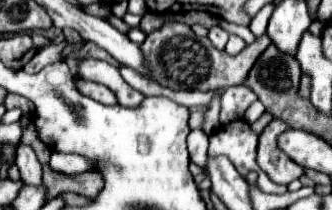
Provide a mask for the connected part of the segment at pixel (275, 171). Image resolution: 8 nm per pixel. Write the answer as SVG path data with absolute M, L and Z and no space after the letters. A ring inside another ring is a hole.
M273 118L259 136L257 164L273 182L279 184L289 184L291 180L303 176L305 172L283 150L277 150L277 138L289 128L291 126L287 122L281 122L281 118Z

